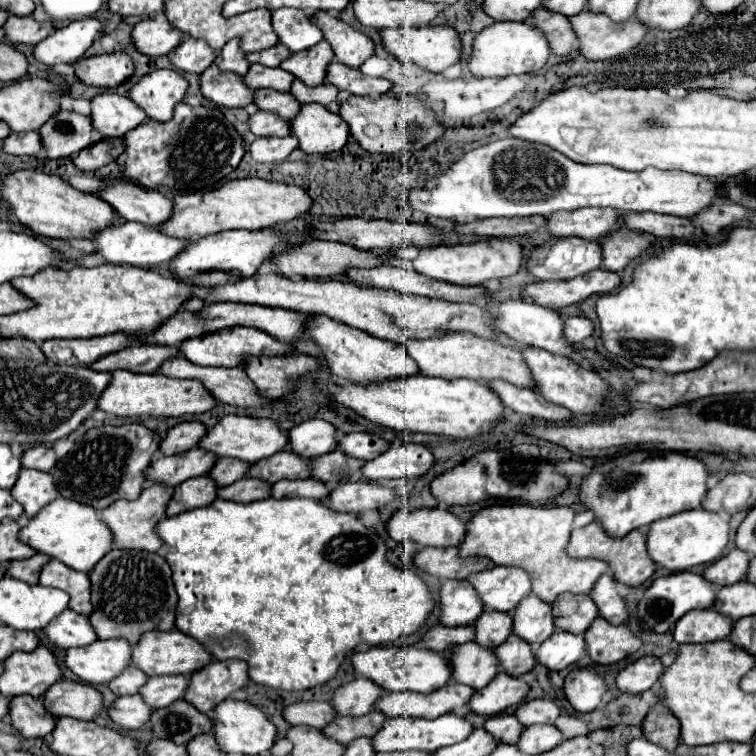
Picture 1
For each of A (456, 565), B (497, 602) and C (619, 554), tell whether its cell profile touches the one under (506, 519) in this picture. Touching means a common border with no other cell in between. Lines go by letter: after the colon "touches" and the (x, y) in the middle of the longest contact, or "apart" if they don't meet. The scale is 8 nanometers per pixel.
A: touches (475, 555)
B: touches (519, 568)
C: touches (585, 557)

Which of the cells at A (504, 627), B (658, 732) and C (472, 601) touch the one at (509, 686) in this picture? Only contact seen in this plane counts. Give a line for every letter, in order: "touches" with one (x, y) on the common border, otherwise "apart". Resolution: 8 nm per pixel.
A: apart
B: apart
C: apart

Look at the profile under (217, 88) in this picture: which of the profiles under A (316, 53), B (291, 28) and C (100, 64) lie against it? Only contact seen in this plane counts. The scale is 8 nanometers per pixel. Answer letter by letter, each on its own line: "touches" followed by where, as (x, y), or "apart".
A: apart
B: apart
C: apart

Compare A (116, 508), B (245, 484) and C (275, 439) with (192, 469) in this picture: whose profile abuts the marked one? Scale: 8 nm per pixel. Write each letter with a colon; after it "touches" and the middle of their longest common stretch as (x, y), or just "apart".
A: touches (164, 484)
B: apart
C: touches (208, 451)

